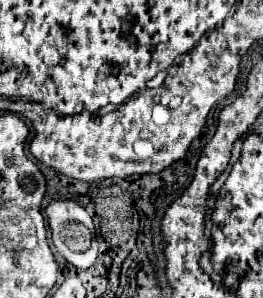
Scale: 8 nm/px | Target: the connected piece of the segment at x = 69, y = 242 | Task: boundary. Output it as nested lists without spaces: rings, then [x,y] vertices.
[[[53,198],[45,208],[49,228],[53,234],[53,246],[57,252],[75,268],[89,268],[97,260],[97,234],[93,226],[93,218],[87,214],[87,210],[77,204],[75,200],[67,198]]]

